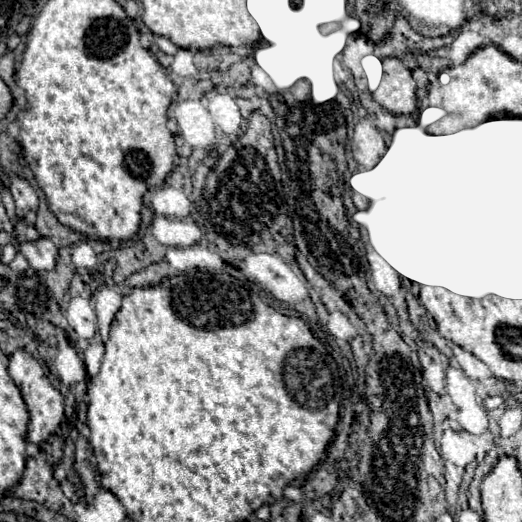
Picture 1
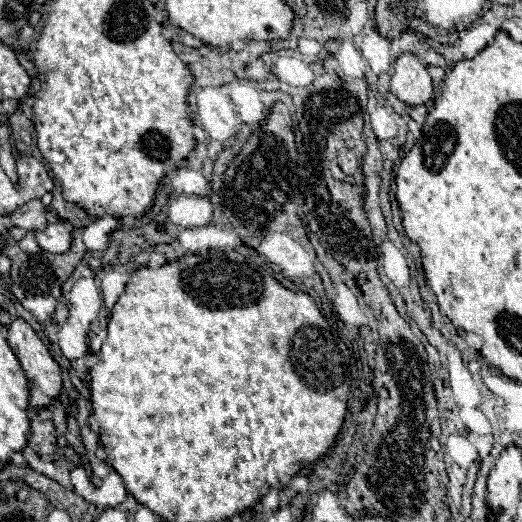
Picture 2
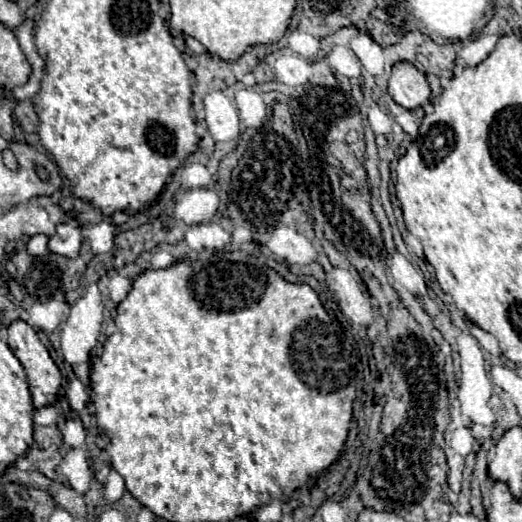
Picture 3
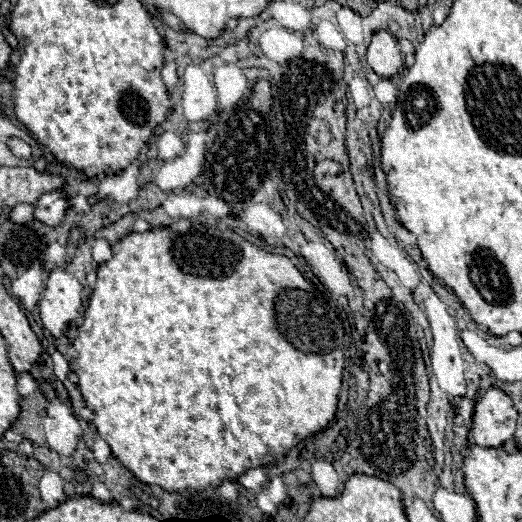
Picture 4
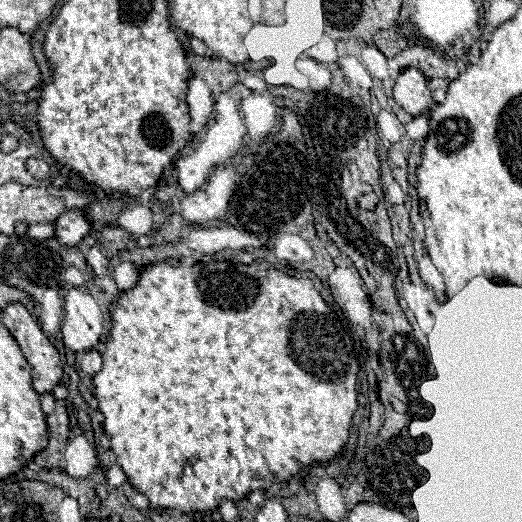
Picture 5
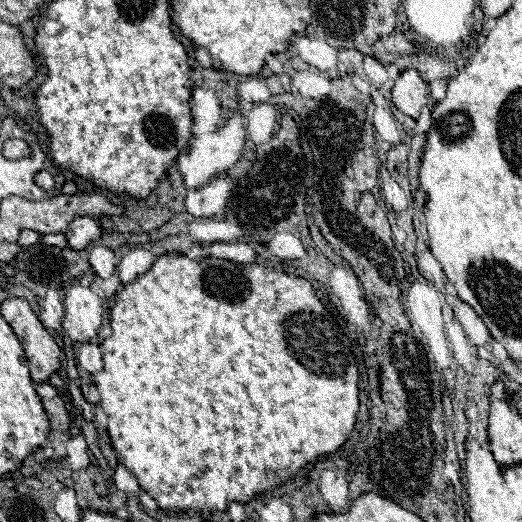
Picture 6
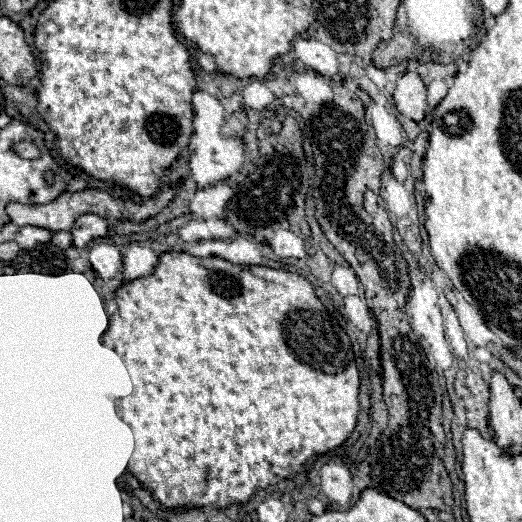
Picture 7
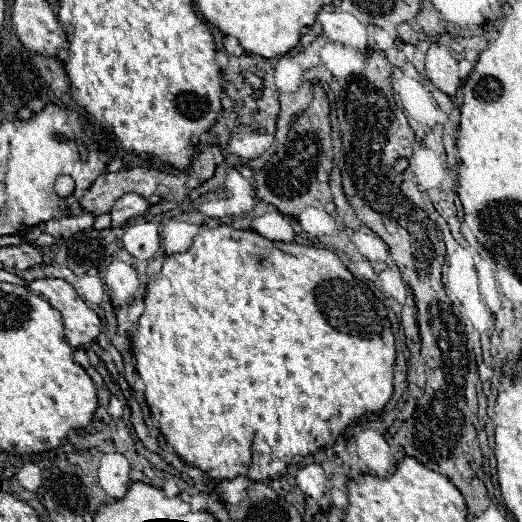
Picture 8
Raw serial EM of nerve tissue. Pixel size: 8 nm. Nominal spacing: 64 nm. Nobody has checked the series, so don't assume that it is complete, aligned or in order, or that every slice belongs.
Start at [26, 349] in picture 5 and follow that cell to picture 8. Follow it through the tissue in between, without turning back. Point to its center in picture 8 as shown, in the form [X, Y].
[82, 325]

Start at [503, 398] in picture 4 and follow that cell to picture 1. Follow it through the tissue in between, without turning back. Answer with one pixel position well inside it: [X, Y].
[505, 507]

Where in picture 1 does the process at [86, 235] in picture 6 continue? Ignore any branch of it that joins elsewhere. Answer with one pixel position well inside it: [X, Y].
[42, 254]

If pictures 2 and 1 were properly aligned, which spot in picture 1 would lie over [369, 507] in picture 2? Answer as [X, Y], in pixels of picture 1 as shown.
[365, 515]

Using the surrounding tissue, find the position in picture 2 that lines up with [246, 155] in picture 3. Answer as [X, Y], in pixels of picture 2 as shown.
[242, 160]

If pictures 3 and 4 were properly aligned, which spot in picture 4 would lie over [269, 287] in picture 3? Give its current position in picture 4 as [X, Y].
[247, 259]

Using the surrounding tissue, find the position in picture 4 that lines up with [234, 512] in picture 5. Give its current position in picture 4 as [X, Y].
[231, 489]

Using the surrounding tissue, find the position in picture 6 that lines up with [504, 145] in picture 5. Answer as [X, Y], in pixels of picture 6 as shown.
[504, 141]

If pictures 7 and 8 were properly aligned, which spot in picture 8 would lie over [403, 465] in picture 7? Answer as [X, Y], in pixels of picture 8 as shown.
[438, 438]

